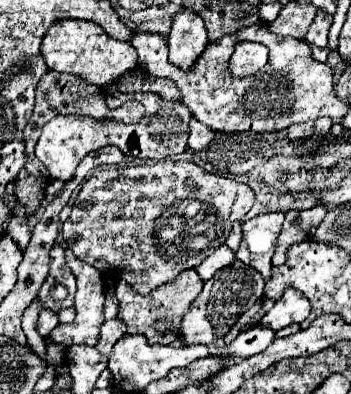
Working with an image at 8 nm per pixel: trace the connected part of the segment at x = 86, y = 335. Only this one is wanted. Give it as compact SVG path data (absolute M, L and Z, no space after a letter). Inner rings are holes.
M66 251L66 265L70 267L70 271L76 277L76 305L74 305L76 319L74 319L74 323L68 323L68 325L60 323L54 331L50 331L46 341L52 341L52 343L64 345L64 347L70 347L70 345L96 345L98 335L100 335L100 327L106 321L104 319L104 277L96 267L80 261L72 251Z

